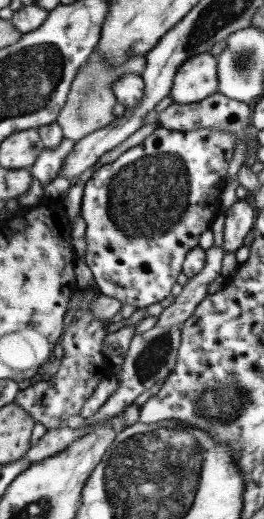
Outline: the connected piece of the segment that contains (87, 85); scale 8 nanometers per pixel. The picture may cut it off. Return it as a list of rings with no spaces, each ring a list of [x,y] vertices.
[[[95,53],[89,58],[87,64],[79,69],[71,87],[71,94],[68,95],[67,104],[63,106],[58,122],[64,129],[66,138],[71,138],[75,144],[94,131],[108,126],[115,118],[114,106],[116,106],[116,96],[111,91],[112,84],[126,74],[138,74],[142,76],[147,69],[147,57],[143,54],[131,54],[131,58],[120,66],[108,66],[103,62],[103,58],[97,58]]]

